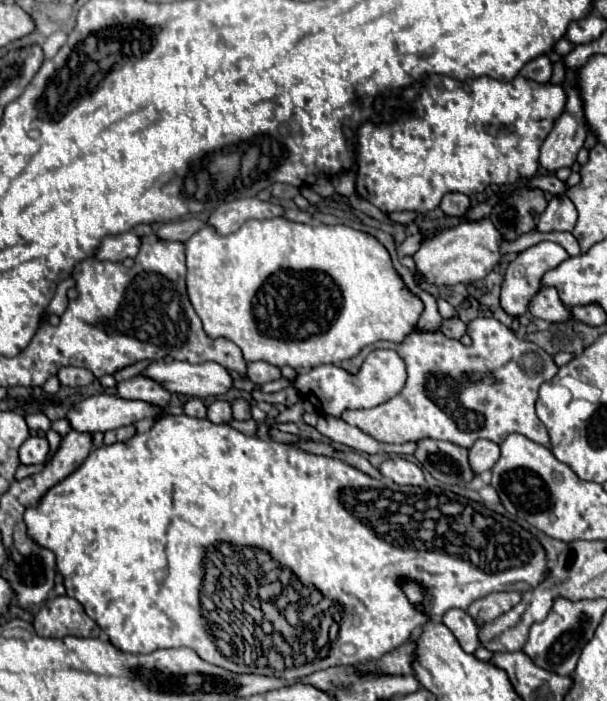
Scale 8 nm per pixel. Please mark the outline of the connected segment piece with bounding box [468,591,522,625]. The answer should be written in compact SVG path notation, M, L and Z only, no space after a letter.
M502 591L502 593L490 593L478 601L474 601L468 607L468 613L480 623L488 623L496 617L500 617L502 613L508 613L514 605L518 605L518 601L522 599L520 593L516 591Z

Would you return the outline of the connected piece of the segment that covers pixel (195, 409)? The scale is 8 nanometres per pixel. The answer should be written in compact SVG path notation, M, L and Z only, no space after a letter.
M190 399L184 405L184 413L190 417L206 417L206 405L200 399Z

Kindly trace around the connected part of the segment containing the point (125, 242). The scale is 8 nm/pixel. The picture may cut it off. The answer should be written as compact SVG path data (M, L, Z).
M132 231L116 235L116 237L106 237L96 251L96 259L100 261L124 261L126 257L136 257L140 249L140 237Z

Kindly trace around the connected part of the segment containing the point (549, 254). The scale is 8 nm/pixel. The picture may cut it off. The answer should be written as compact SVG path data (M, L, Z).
M542 241L538 245L528 247L522 251L510 265L508 265L508 277L504 275L502 285L502 297L500 303L506 313L510 315L522 315L528 311L528 303L534 297L534 293L540 289L536 283L542 279L542 275L554 267L558 267L562 261L570 257L564 247L552 241Z

